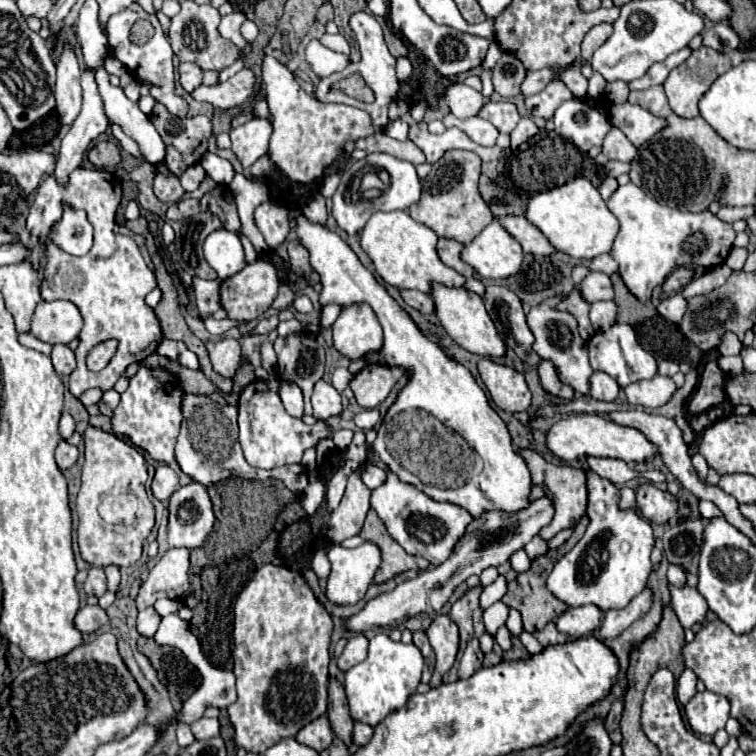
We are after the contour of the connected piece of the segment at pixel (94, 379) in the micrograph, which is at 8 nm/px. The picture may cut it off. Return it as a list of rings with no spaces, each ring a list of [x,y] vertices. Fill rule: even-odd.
[[[33,151],[13,157],[15,163],[29,165],[35,163],[39,169],[47,173],[47,177],[37,187],[37,195],[31,203],[29,215],[27,215],[27,229],[31,235],[35,235],[41,245],[53,245],[51,241],[51,229],[61,221],[63,207],[69,205],[73,209],[83,209],[87,213],[87,221],[93,225],[93,247],[87,255],[75,257],[61,249],[51,249],[47,253],[47,265],[43,269],[43,283],[41,283],[41,297],[43,301],[53,299],[67,299],[71,301],[85,321],[81,335],[79,335],[79,347],[75,349],[77,355],[77,369],[69,377],[69,391],[79,397],[85,389],[97,387],[101,391],[109,391],[115,387],[117,379],[125,373],[125,369],[131,363],[141,363],[151,353],[157,351],[159,343],[163,341],[159,321],[153,313],[153,309],[145,303],[145,297],[149,291],[157,287],[153,271],[145,265],[143,255],[137,247],[137,243],[127,235],[117,235],[114,227],[116,213],[121,203],[121,179],[115,173],[103,171],[103,169],[75,169],[69,175],[67,185],[59,185],[53,171],[55,171],[55,155]],[[105,337],[117,337],[119,349],[111,363],[99,371],[93,373],[85,369],[85,357],[97,341],[105,341]]]

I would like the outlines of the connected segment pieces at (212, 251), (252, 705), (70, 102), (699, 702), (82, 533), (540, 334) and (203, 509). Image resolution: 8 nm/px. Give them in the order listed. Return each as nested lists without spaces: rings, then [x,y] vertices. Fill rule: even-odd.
[[[223,227],[213,231],[205,239],[203,255],[205,255],[205,261],[217,271],[219,279],[231,277],[233,273],[241,271],[247,265],[239,235]]]
[[[265,565],[261,567],[235,603],[233,621],[233,661],[237,675],[237,701],[229,705],[229,719],[235,731],[235,745],[249,753],[263,753],[281,739],[295,737],[309,721],[325,715],[327,711],[327,665],[331,641],[331,615],[315,599],[305,579],[287,567]]]
[[[65,45],[57,61],[57,85],[55,85],[57,113],[63,125],[71,125],[81,111],[79,77],[81,77],[81,67],[79,67],[77,55],[69,45]]]
[[[711,691],[697,693],[685,705],[685,717],[697,735],[715,735],[729,719],[729,701]]]
[[[87,427],[83,437],[85,437],[85,463],[81,475],[81,489],[75,501],[79,515],[77,541],[81,557],[95,567],[107,567],[107,565],[129,567],[139,561],[143,553],[143,541],[147,539],[155,523],[155,509],[145,493],[145,481],[147,481],[145,457],[129,443],[119,441],[119,437],[95,427]],[[119,493],[133,493],[139,499],[135,525],[123,525],[123,523],[109,525],[99,517],[97,507],[101,499],[105,495],[119,495]]]
[[[563,295],[551,297],[527,313],[527,325],[535,335],[533,349],[543,359],[551,359],[557,365],[561,381],[571,385],[577,393],[589,395],[589,379],[593,375],[593,369],[587,359],[587,343],[581,339],[581,335],[577,331],[577,319],[571,313],[557,309],[557,305],[561,301],[563,301]]]
[[[193,481],[173,493],[169,499],[169,547],[201,547],[213,525],[213,505],[201,483]]]

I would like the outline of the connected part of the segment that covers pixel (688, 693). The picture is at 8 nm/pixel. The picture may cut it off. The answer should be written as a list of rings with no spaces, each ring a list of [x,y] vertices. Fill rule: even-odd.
[[[685,669],[677,681],[677,699],[681,705],[685,705],[697,691],[695,691],[697,675],[691,669]]]

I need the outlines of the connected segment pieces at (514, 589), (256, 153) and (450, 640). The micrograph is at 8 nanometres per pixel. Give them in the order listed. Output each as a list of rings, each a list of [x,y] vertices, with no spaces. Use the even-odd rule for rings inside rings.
[[[584,515],[579,520],[579,523],[575,525],[571,537],[569,537],[559,549],[555,549],[555,551],[547,551],[543,557],[537,557],[537,559],[533,561],[529,573],[521,573],[521,575],[517,575],[513,581],[507,583],[507,593],[503,595],[503,603],[505,603],[507,607],[517,609],[517,611],[521,613],[521,617],[523,617],[523,629],[525,629],[527,633],[535,633],[535,631],[543,629],[549,621],[553,621],[557,615],[561,615],[561,613],[567,609],[567,605],[565,605],[563,601],[559,601],[557,597],[553,597],[553,593],[547,591],[545,581],[547,581],[547,577],[549,577],[551,567],[555,565],[555,561],[557,561],[559,557],[563,557],[567,551],[571,551],[571,547],[583,537],[583,533],[585,533],[588,523],[589,518],[587,515]]]
[[[253,117],[247,123],[241,123],[231,129],[231,149],[243,167],[251,167],[261,155],[269,151],[271,133],[273,125],[269,119],[263,117]]]
[[[437,615],[427,629],[427,637],[431,641],[431,647],[437,657],[437,665],[431,677],[431,687],[441,685],[441,677],[453,667],[455,655],[459,649],[459,629],[447,615]]]

